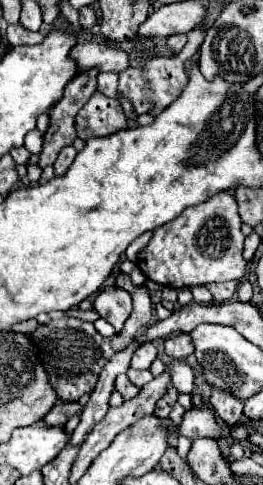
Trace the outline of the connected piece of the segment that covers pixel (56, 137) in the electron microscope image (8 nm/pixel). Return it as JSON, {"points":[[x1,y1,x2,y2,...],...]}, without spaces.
{"points":[[97,69,79,73,67,83,63,97,51,107,49,117,49,129,45,133,43,151,39,155,39,167,53,165,59,151,67,145,73,145,77,133,75,133,75,115,77,111,89,101,89,97,97,89]]}

